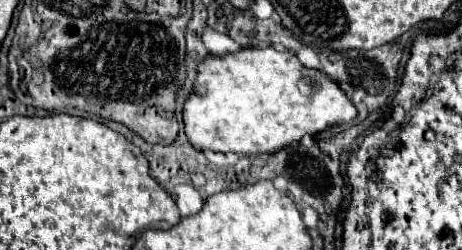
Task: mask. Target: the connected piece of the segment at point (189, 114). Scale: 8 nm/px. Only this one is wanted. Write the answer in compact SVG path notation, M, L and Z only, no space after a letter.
M245 47L227 55L209 55L197 65L197 77L191 97L183 103L185 135L195 149L233 151L239 155L275 153L287 143L301 141L303 135L317 135L325 127L351 123L357 117L355 105L325 73L303 67L295 53L277 51L273 47Z

